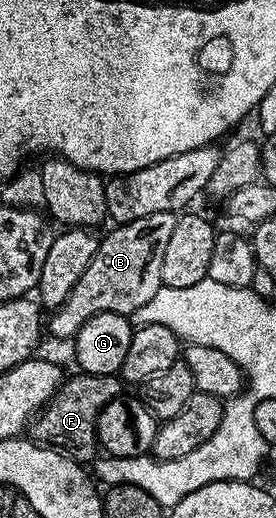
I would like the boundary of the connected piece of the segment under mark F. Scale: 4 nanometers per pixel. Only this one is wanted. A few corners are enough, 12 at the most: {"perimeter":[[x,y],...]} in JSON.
{"perimeter":[[76,374],[31,424],[31,436],[85,466],[97,419],[122,395],[116,375]]}

